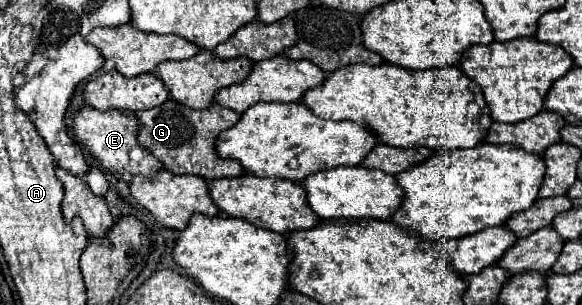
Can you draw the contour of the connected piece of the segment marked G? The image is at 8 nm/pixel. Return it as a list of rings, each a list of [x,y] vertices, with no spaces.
[[[167,100],[161,104],[161,108],[151,108],[149,112],[137,112],[139,120],[139,134],[137,140],[143,148],[147,148],[165,170],[173,174],[197,174],[207,180],[215,178],[233,178],[243,174],[245,170],[237,160],[223,160],[215,154],[213,142],[219,132],[231,128],[237,124],[241,114],[219,106],[217,102],[211,102],[205,110],[191,110],[179,102]]]

